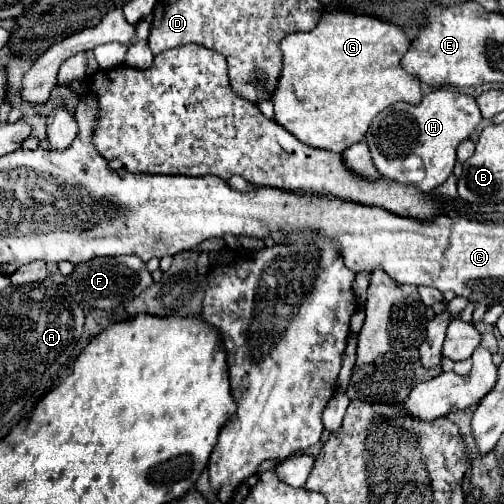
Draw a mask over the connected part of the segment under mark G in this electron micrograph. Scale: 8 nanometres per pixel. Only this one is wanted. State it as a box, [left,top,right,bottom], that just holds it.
[271,12,423,152]

